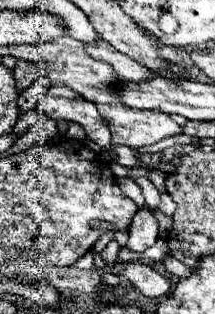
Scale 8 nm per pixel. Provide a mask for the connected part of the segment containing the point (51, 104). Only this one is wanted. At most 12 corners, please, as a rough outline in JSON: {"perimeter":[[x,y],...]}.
{"perimeter":[[51,86],[39,110],[71,120],[107,148],[109,128],[97,108],[71,88]]}

